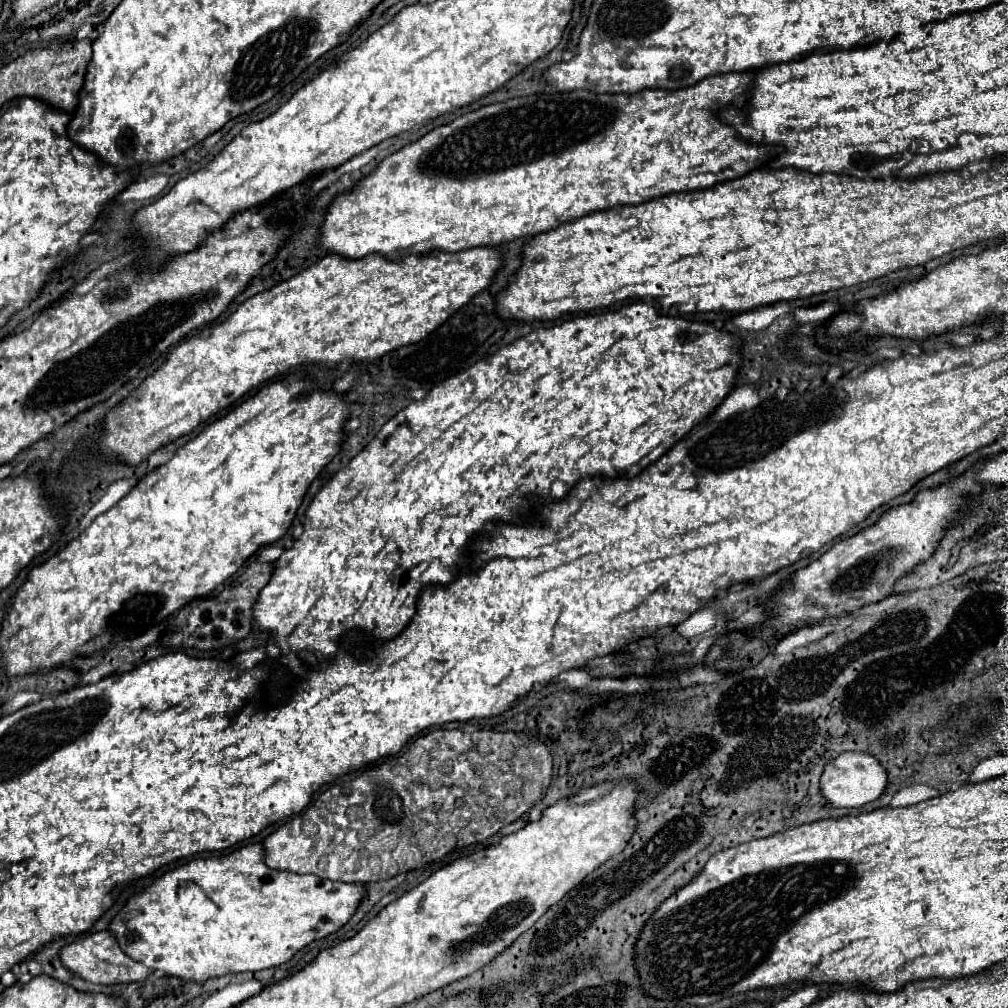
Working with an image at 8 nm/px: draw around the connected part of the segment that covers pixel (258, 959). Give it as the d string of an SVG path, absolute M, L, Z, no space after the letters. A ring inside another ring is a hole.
M248 844L226 856L196 858L164 874L114 916L110 930L132 960L144 962L168 976L204 982L230 972L256 972L288 962L312 940L338 932L352 918L364 894L364 884L332 882L314 874L302 876L268 868L262 844Z

